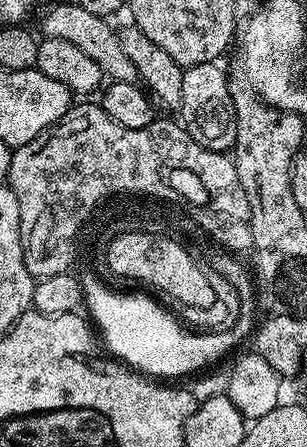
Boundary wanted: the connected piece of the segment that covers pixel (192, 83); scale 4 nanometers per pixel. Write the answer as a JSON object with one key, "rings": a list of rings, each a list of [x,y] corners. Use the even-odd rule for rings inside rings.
{"rings":[[[218,63],[202,64],[192,68],[183,69],[183,81],[181,82],[181,106],[178,111],[183,115],[182,123],[190,136],[209,152],[230,153],[235,147],[237,138],[237,114],[231,97],[232,85],[227,84],[227,76],[219,69]]]}

